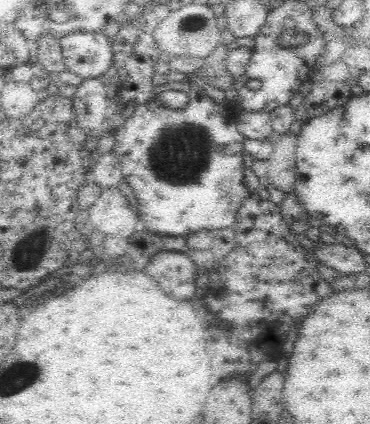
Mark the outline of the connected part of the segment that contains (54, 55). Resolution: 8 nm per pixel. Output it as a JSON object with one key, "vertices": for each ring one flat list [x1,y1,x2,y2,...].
{"vertices":[[40,37,37,44,39,45,38,63,55,78,58,84,67,85,70,82,70,73,66,64,64,64,61,45,57,37]]}

